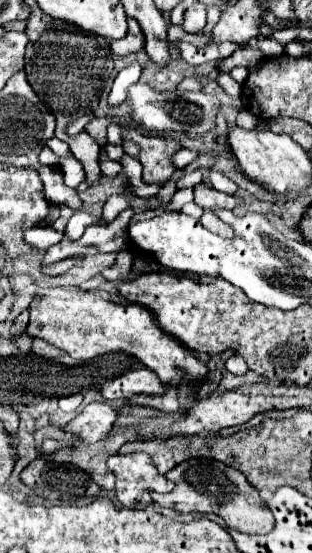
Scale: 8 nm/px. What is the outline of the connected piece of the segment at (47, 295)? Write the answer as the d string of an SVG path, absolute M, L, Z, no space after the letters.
M49 286L41 294L35 294L29 304L27 334L43 338L55 348L63 348L77 360L91 360L107 352L127 352L157 372L163 384L179 384L183 378L199 380L207 374L207 366L203 366L189 348L183 348L181 342L165 334L147 308L139 304L115 304L97 292L77 286Z

